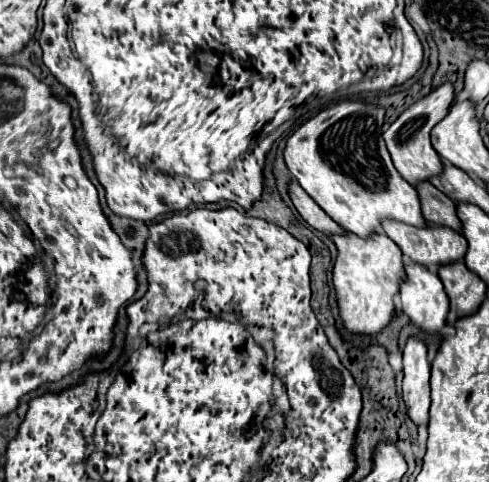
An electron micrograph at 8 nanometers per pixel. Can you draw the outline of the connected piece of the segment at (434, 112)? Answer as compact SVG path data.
M443 82L439 88L431 90L427 96L423 96L421 100L417 100L415 104L411 104L385 132L383 138L387 142L387 148L391 152L393 164L399 170L399 174L409 182L409 184L417 184L421 180L429 180L431 176L437 176L443 168L441 168L441 158L435 152L435 148L431 146L429 140L429 132L431 128L447 114L447 110L451 108L455 100L453 94L453 84L451 82Z

